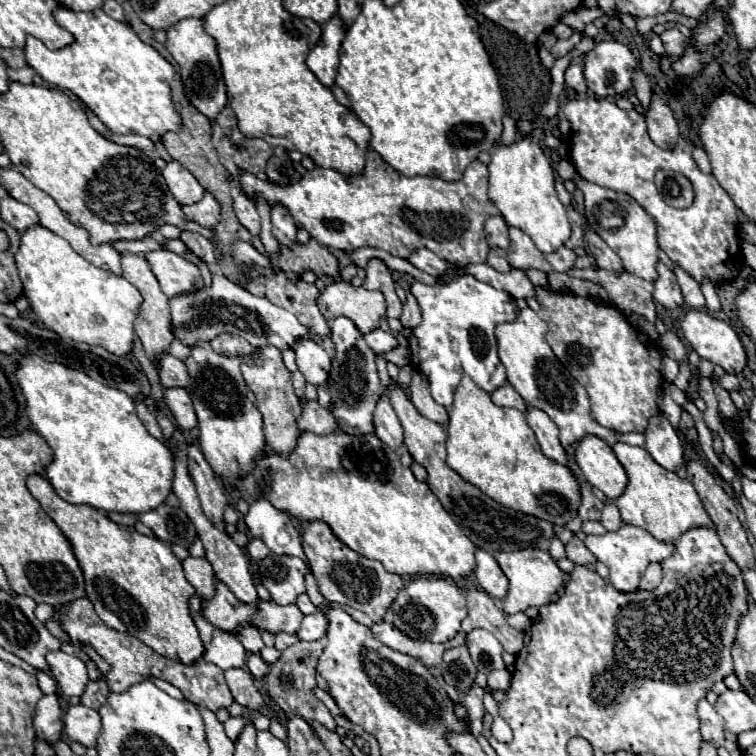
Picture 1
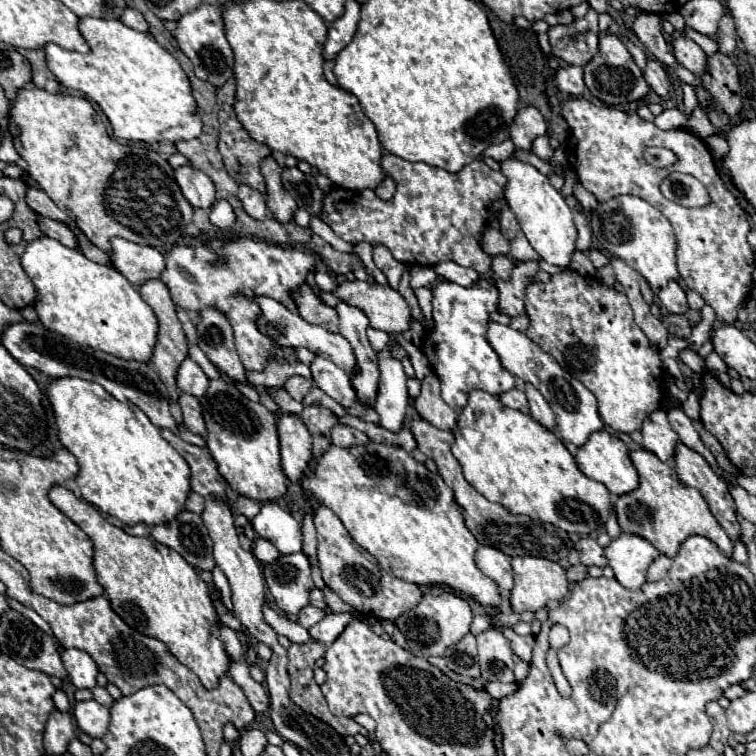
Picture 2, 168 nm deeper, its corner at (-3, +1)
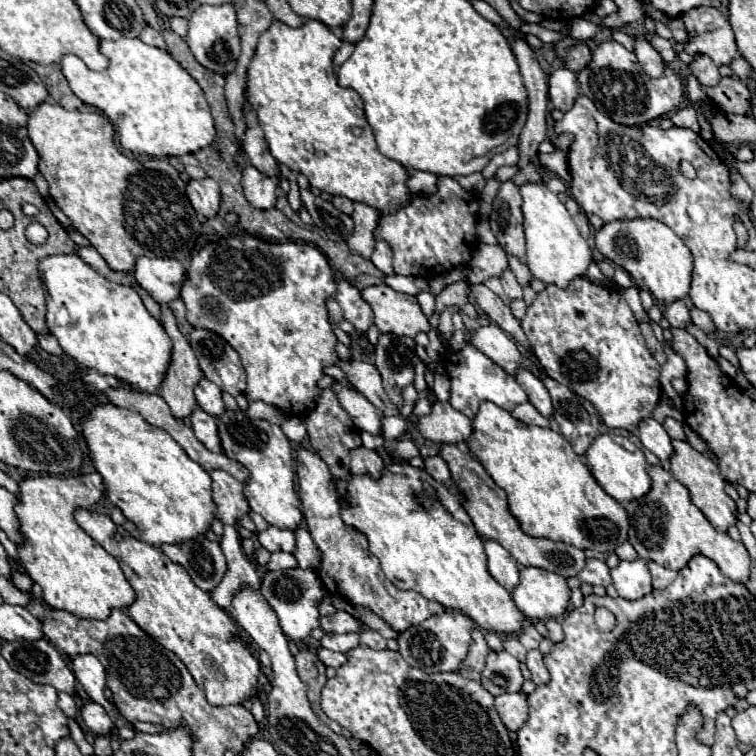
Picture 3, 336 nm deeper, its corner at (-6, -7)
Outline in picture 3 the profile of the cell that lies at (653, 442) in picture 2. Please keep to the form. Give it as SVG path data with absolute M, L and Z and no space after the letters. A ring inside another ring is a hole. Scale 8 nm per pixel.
M652 417L642 419L638 425L638 437L640 437L642 445L662 461L662 467L668 469L668 461L670 461L674 449L672 449L672 439L666 433L666 429L662 427L662 423L658 423Z

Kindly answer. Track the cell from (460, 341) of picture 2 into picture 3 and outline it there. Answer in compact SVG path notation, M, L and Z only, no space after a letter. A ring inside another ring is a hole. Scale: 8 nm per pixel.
M466 341L466 345L460 351L448 349L444 357L444 369L446 369L446 375L450 377L450 401L448 403L470 419L474 419L474 415L478 413L478 405L482 401L492 401L498 407L512 411L518 403L524 403L528 399L524 389L518 385L516 377L508 375L502 367L490 361L490 357L486 357L482 351L474 349L470 341Z

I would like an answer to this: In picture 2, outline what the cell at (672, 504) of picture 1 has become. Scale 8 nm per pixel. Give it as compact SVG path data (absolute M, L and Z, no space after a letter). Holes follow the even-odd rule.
M647 449L631 451L631 461L639 473L639 487L627 495L621 495L615 499L615 515L619 519L621 531L629 535L637 535L647 539L655 549L667 557L675 557L681 543L691 535L701 535L713 541L725 557L731 559L733 555L733 541L727 537L723 527L717 523L713 513L709 511L705 499L697 489L683 487L677 479L677 473L671 465L659 461L657 455L653 455Z

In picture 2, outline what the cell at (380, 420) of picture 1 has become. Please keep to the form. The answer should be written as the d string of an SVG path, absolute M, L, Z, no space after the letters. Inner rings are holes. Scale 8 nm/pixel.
M387 343L379 353L379 389L375 397L375 411L381 417L381 425L389 431L401 431L405 411L409 405L407 377L399 359L391 355L391 343Z

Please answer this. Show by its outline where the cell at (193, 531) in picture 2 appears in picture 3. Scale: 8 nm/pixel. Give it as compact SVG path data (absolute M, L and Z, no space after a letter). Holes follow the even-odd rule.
M206 535L178 545L162 545L160 549L174 563L182 565L202 591L212 591L226 573L226 557L220 543L210 541Z

